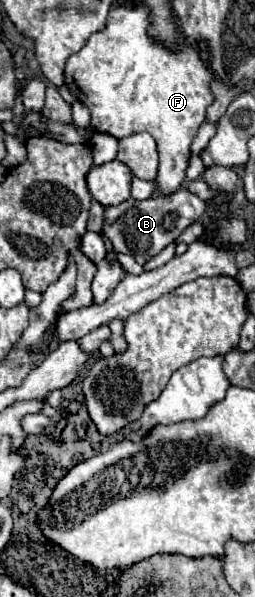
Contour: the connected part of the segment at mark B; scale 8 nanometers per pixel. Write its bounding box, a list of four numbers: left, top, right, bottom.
[102,189,206,265]

